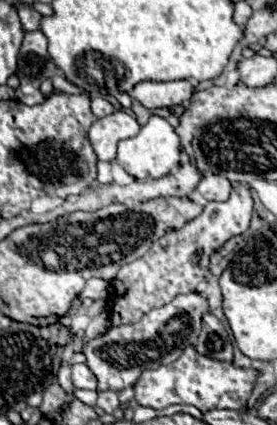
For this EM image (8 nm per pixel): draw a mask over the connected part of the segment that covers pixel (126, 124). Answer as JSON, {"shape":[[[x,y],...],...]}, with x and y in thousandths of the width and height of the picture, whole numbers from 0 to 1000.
{"shape":[[[426,256],[412,266],[354,280],[318,304],[318,332],[332,336],[361,379],[412,379],[426,332],[484,322],[498,308],[505,308],[498,285],[477,271],[462,271],[455,261]]]}

